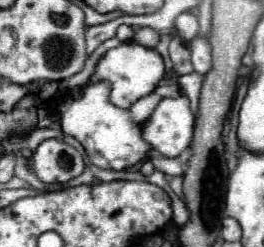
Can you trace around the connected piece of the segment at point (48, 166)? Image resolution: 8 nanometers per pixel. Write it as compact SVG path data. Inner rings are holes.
M45 140L31 160L37 178L45 184L65 184L85 168L83 156L63 140Z

